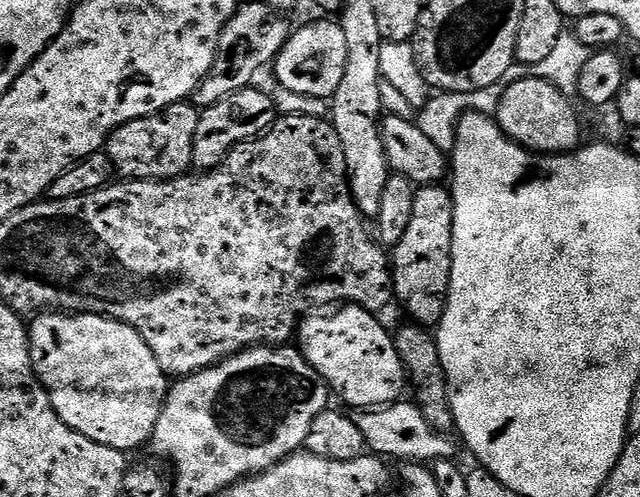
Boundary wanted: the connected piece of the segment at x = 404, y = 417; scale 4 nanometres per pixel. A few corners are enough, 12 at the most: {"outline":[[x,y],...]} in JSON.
{"outline":[[415,402],[360,409],[371,454],[421,465],[457,453]]}

